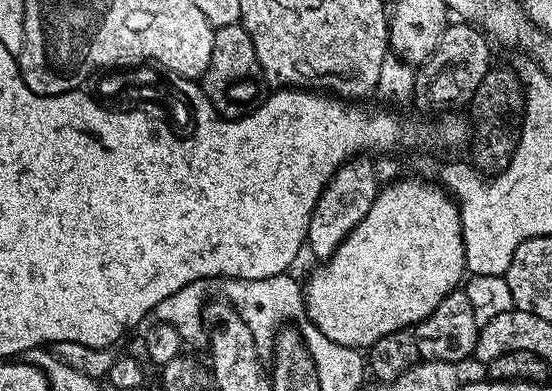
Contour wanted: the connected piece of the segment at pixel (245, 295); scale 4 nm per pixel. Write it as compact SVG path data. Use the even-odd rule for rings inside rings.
M282 273L262 279L222 278L218 284L216 294L225 298L225 301L233 305L244 318L245 325L251 331L253 341L256 342L257 354L264 364L273 359L274 340L280 328L288 321L294 322L307 315L303 287L292 277L291 273Z

